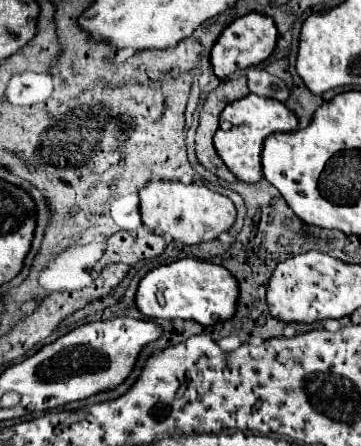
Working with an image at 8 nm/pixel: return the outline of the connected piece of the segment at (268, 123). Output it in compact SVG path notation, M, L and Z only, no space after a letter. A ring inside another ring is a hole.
M248 95L246 99L238 99L230 103L222 115L220 121L230 121L234 127L230 131L218 129L214 135L214 147L220 155L220 159L226 163L226 167L246 183L258 183L262 179L262 145L264 141L274 133L292 133L298 129L298 117L280 101Z

